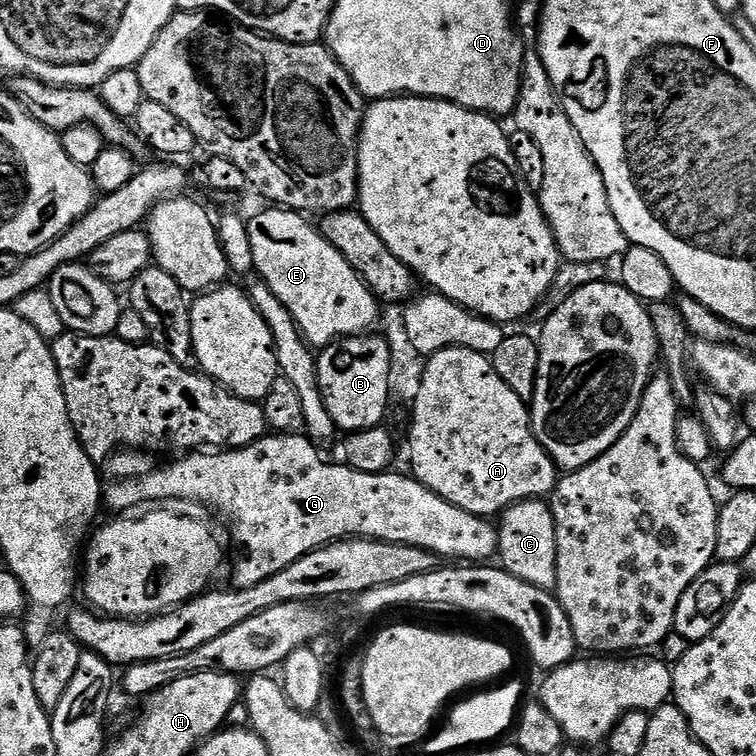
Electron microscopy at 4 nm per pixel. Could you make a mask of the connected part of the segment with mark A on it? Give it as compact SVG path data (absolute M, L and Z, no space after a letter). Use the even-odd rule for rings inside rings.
M451 347L427 357L421 388L410 406L412 429L408 432L408 448L412 451L411 475L444 500L476 516L492 518L520 500L548 498L555 493L558 468L534 434L529 405L525 397L517 394L500 377L487 355L468 348Z

